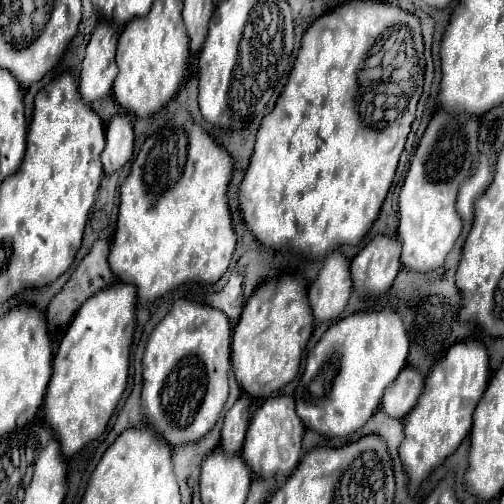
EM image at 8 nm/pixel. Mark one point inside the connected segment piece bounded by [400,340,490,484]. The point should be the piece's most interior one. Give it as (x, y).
(443, 416)

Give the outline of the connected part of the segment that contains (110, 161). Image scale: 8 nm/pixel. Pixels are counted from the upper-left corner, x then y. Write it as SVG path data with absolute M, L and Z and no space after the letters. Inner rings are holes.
M116 114L106 128L106 148L100 156L104 174L112 174L122 168L134 152L134 132L128 114Z

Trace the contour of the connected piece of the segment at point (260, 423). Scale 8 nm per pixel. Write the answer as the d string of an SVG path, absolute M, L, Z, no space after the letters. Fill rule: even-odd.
M292 396L270 398L256 410L250 422L242 456L246 464L252 468L254 476L270 478L274 474L290 474L298 466L302 456L302 434L304 434L304 424L296 416L294 398Z

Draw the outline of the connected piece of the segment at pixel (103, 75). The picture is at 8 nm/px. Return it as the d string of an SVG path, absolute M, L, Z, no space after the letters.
M104 20L96 24L80 70L80 94L86 104L106 98L112 92L112 82L118 74L114 62L116 40L118 28L114 22Z

